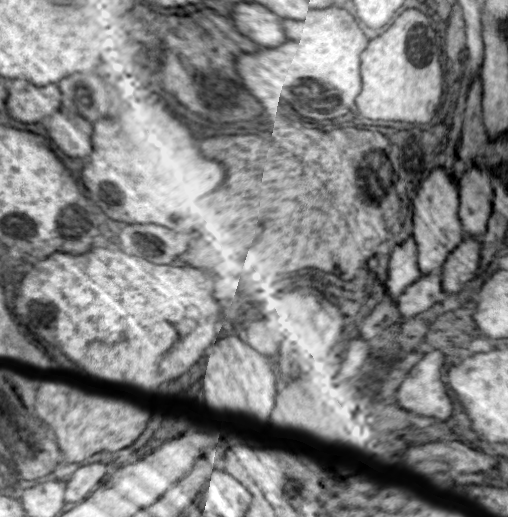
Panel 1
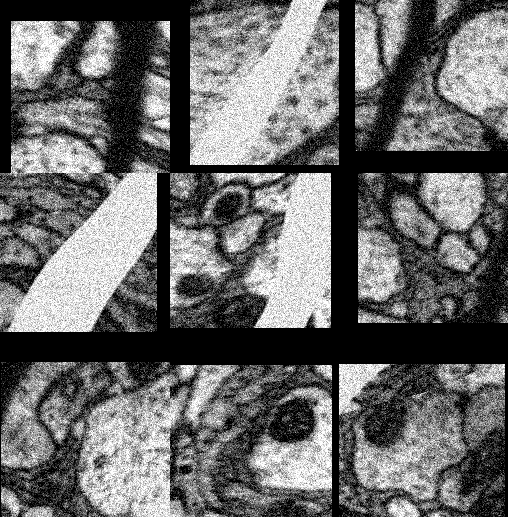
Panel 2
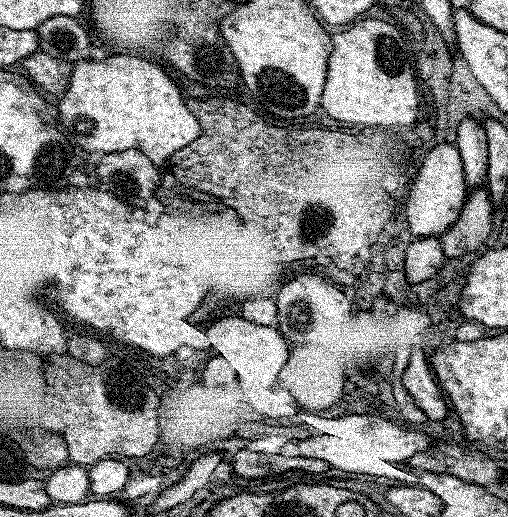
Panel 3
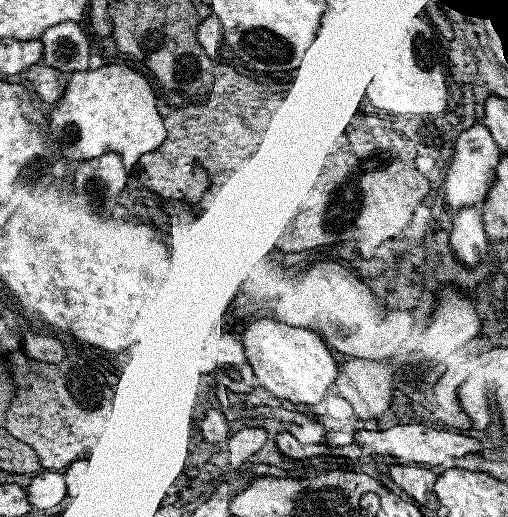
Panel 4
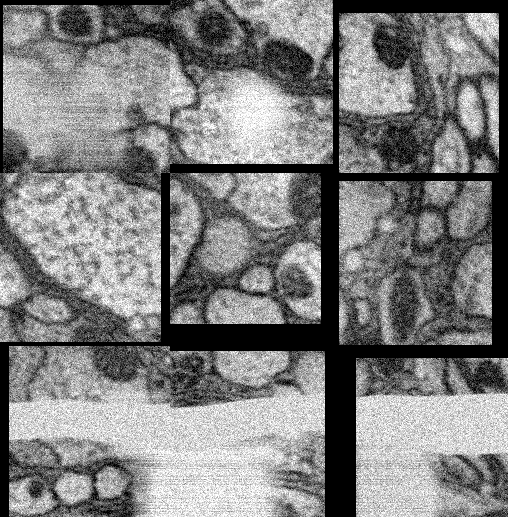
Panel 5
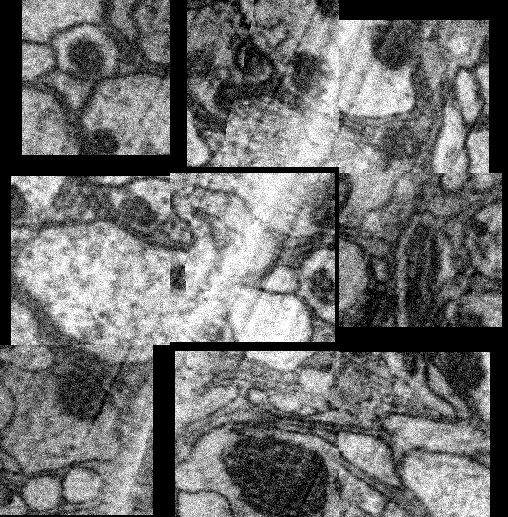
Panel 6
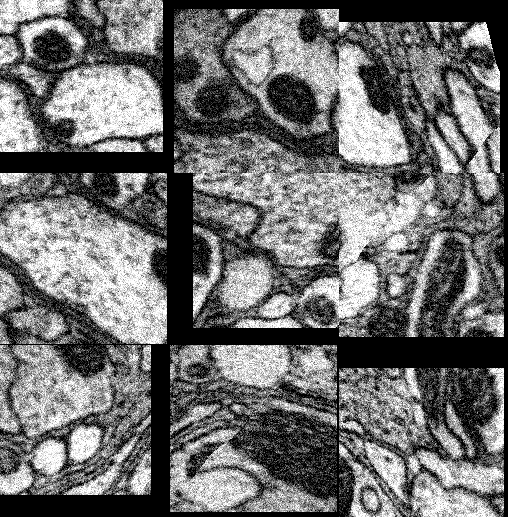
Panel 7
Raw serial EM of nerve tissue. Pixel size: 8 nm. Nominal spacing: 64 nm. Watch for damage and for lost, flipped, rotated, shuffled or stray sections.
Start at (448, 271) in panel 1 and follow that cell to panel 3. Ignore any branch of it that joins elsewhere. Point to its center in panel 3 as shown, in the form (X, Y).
(474, 225)

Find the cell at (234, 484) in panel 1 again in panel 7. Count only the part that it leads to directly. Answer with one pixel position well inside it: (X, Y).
(222, 489)

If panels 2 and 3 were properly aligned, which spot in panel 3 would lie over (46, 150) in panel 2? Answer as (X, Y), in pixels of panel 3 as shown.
(460, 497)

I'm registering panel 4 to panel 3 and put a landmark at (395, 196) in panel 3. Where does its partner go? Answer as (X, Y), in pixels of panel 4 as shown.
(428, 179)

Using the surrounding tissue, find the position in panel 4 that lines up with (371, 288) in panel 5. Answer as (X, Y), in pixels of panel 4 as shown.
(412, 291)

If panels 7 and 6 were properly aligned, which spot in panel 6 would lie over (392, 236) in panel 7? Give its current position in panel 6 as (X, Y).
(367, 213)

